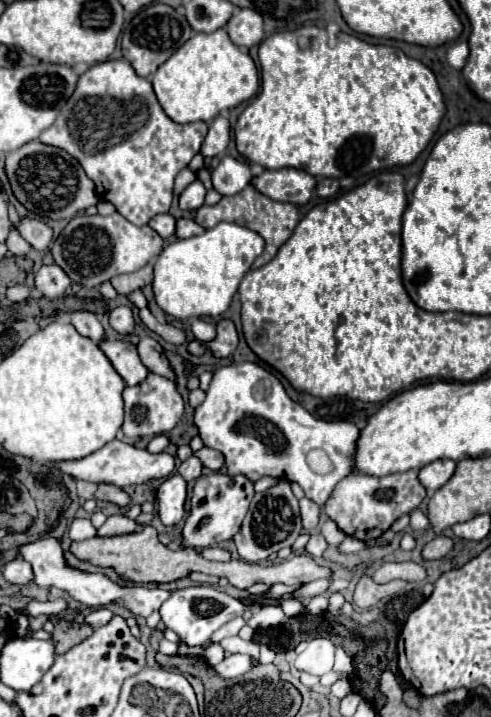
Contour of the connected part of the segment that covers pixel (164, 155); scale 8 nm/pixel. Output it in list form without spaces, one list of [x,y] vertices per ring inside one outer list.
[[[126,59],[102,61],[92,65],[80,75],[76,91],[60,109],[52,127],[42,131],[38,137],[42,143],[60,147],[80,161],[86,175],[96,183],[96,193],[100,199],[114,203],[120,215],[124,215],[134,225],[146,225],[154,215],[168,213],[172,203],[174,177],[188,167],[190,159],[200,151],[208,125],[196,123],[174,123],[160,107],[152,85],[148,79],[138,77]]]

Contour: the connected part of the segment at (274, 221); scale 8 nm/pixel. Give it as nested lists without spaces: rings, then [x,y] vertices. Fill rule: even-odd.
[[[248,185],[244,191],[232,195],[232,197],[222,197],[216,205],[208,207],[208,205],[202,205],[198,211],[196,211],[196,223],[202,225],[204,229],[212,229],[214,225],[218,225],[220,221],[232,221],[232,223],[238,223],[238,225],[244,225],[252,231],[256,231],[258,235],[262,235],[262,239],[266,241],[266,249],[264,253],[254,261],[252,269],[258,269],[262,265],[266,265],[278,251],[278,247],[292,235],[296,223],[298,223],[298,209],[296,205],[292,203],[280,203],[280,201],[274,201],[274,199],[268,199],[266,195],[258,193],[252,185]]]

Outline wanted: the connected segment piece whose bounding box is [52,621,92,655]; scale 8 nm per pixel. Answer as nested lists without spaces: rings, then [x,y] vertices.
[[[58,621],[54,627],[54,633],[52,633],[52,641],[56,645],[56,655],[66,653],[70,647],[84,641],[90,633],[92,633],[92,627],[88,627],[88,625],[80,625],[80,629],[78,629],[78,627],[68,625],[66,621]]]

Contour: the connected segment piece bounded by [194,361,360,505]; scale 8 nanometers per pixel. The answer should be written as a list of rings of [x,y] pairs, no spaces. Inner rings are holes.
[[[246,361],[216,369],[206,399],[196,407],[194,425],[202,443],[224,455],[228,475],[244,475],[252,483],[262,477],[294,481],[318,505],[324,505],[334,485],[354,471],[352,455],[360,429],[348,421],[312,417],[300,403],[288,397],[276,375],[256,363]],[[314,449],[322,449],[332,463],[332,469],[324,475],[314,473],[306,461]]]

